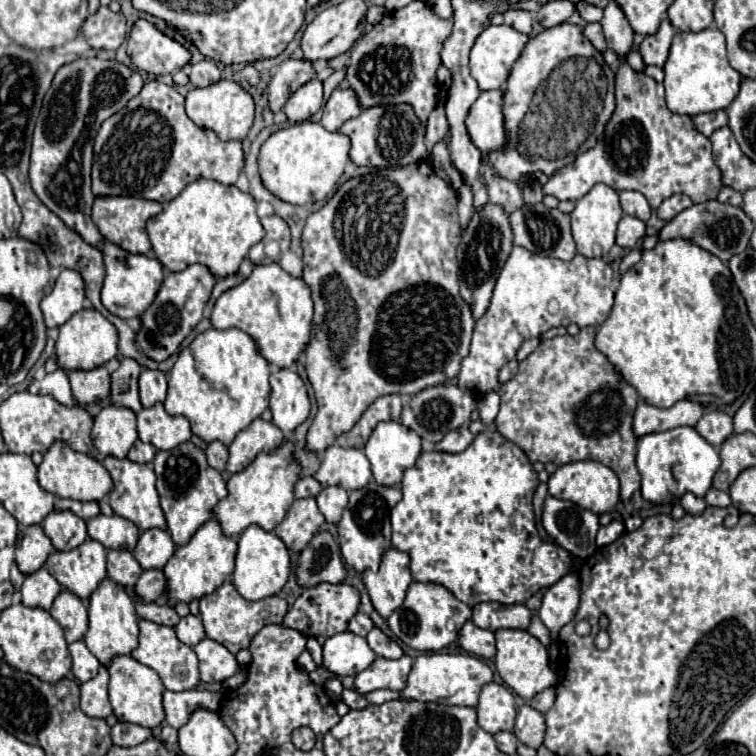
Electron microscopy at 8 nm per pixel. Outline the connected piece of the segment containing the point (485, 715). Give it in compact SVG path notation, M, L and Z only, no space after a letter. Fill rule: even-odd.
M498 683L484 685L478 701L478 725L488 733L512 731L516 719L514 695Z

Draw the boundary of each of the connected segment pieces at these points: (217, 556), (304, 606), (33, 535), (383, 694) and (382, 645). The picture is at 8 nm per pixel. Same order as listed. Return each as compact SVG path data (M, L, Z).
M216 519L206 521L186 545L182 545L174 551L172 559L164 567L164 573L168 579L170 605L174 605L178 601L188 603L192 599L200 599L200 597L216 591L232 575L234 559L236 559L236 539L224 535L220 529L220 523Z
M346 583L340 585L316 585L316 589L304 589L302 595L294 601L294 605L284 615L282 627L296 629L304 633L306 637L332 637L336 633L342 633L348 629L348 621L356 615L360 607L360 595L358 589Z
M30 525L22 531L20 541L16 543L16 563L24 575L38 571L48 555L54 551L52 541L46 537L40 525Z
M378 689L378 691L366 693L364 697L366 697L370 703L384 703L384 701L394 699L394 697L396 697L396 693L394 693L394 691L390 691L390 689Z
M378 627L372 629L372 633L368 633L368 645L370 649L378 655L378 657L386 657L386 659L400 659L404 653L400 649L400 645L396 641L392 641L390 637L386 637Z

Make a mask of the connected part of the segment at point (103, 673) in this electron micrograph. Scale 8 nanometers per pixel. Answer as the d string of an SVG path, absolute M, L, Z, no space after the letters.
M102 665L98 675L80 687L80 709L88 717L106 719L112 713L112 705L108 701L108 669Z

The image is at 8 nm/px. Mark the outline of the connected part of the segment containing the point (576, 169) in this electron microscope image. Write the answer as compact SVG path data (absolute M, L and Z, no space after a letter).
M622 63L616 71L616 111L612 113L608 125L604 127L604 133L600 135L600 141L584 153L576 157L572 165L564 165L564 169L558 169L554 175L548 177L548 181L542 185L546 195L554 195L560 201L578 201L582 199L596 183L606 183L618 191L634 189L640 191L652 209L656 209L664 199L672 197L674 193L688 195L694 203L704 203L718 197L718 191L722 185L722 173L714 163L712 157L712 143L708 137L704 137L694 125L692 117L688 115L674 115L668 111L664 101L664 87L662 83L656 83L652 77L634 71L628 63Z

